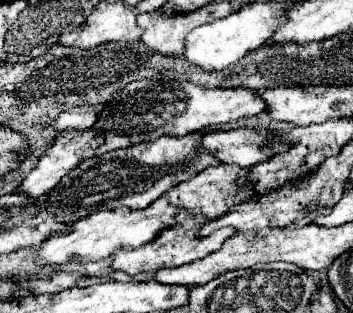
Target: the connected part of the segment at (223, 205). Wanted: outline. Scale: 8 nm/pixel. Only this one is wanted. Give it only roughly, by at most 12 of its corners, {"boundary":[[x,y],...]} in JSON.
{"boundary":[[219,165],[165,195],[209,219],[251,199],[249,169]]}

